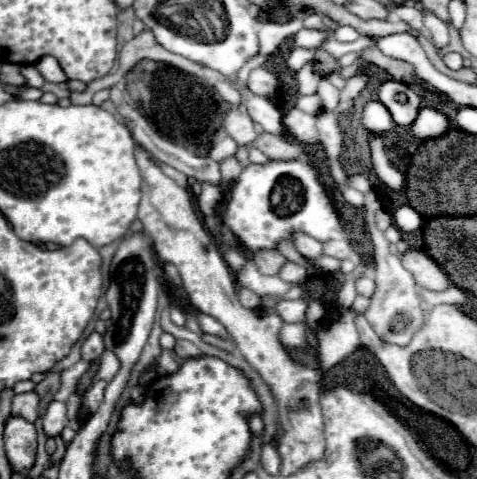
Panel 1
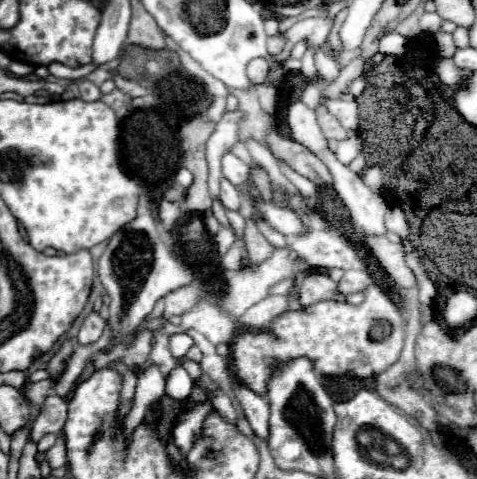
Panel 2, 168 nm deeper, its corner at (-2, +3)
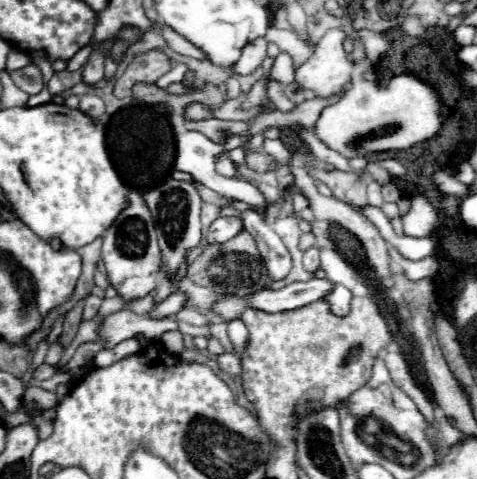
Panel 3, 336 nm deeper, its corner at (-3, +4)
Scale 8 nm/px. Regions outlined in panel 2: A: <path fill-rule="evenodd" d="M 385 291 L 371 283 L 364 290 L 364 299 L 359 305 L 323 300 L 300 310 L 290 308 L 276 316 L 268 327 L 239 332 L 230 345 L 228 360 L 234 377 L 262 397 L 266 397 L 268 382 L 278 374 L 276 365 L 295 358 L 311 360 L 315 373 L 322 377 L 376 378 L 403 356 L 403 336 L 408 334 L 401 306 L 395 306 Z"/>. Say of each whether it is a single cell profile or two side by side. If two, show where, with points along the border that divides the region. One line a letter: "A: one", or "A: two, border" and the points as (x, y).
A: one

